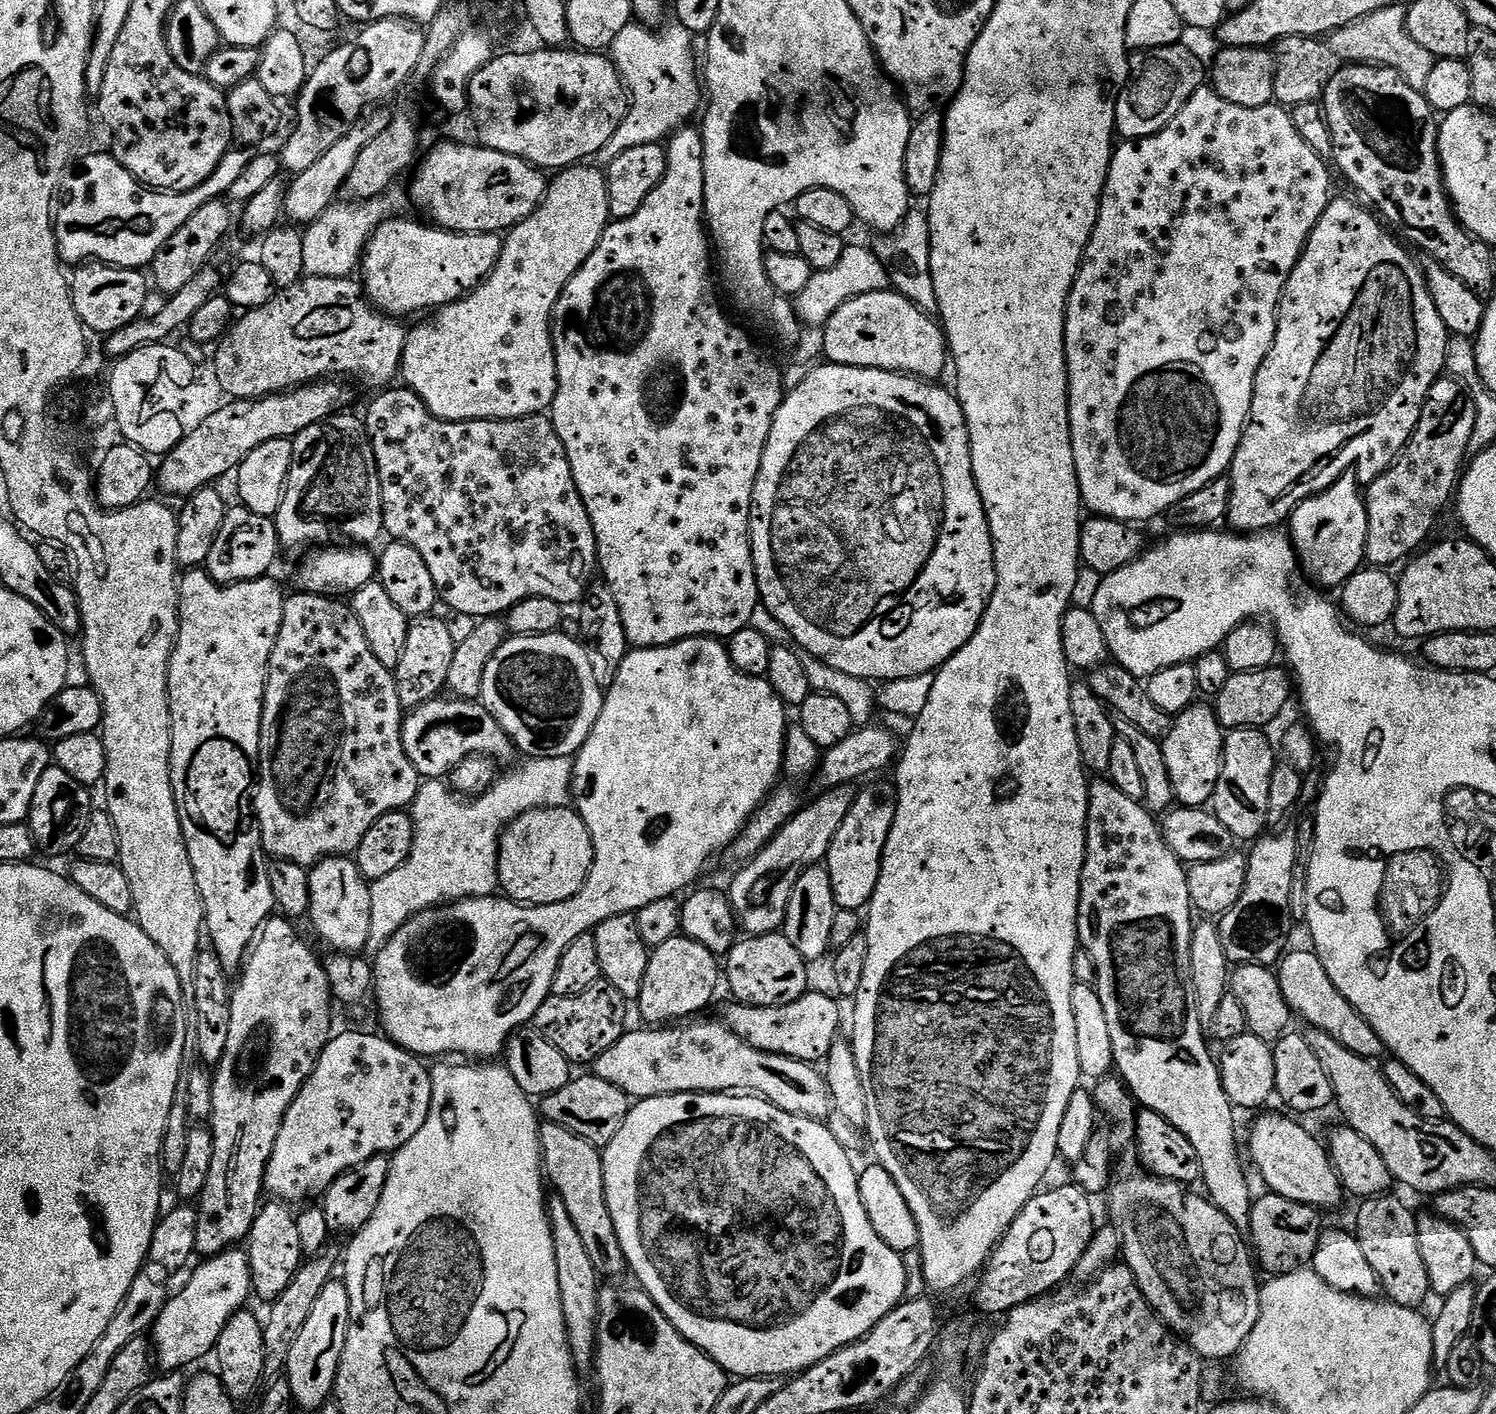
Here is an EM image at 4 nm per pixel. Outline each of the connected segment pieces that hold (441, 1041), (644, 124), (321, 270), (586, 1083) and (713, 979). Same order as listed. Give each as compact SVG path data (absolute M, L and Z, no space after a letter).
M695 636L661 648L635 649L634 658L626 659L622 666L618 666L614 682L604 693L604 705L598 714L598 722L594 722L594 730L590 730L586 742L576 753L572 766L574 808L580 813L582 822L586 822L586 830L590 830L590 838L596 851L596 861L592 864L592 872L586 878L582 890L574 894L574 898L561 904L529 906L493 894L482 898L458 900L438 908L428 908L425 912L413 916L379 949L380 957L374 960L374 1001L376 1000L377 1006L380 1007L383 1035L394 1041L399 1048L405 1048L406 1051L421 1058L448 1058L451 1057L448 1056L451 1052L457 1052L460 1055L457 1057L475 1058L480 1062L488 1062L499 1057L496 1055L499 1052L501 1055L505 1051L508 1041L535 1021L538 1006L542 1006L542 1002L546 1002L552 995L552 983L558 970L558 962L562 962L562 954L566 954L574 938L589 935L602 922L606 922L606 918L635 914L642 910L642 906L658 902L658 898L679 897L687 893L697 883L695 880L703 874L704 867L723 848L724 851L731 849L752 815L772 795L778 784L776 779L781 779L784 766L784 739L790 727L787 711L789 712L789 709L784 701L778 698L776 691L768 685L767 679L748 676L738 671L727 647L719 639Z
M633 22L624 27L622 34L618 34L618 38L614 38L610 49L610 59L615 62L616 69L620 71L620 79L623 80L627 95L630 97L630 107L622 126L614 134L614 138L610 138L610 142L606 142L606 146L602 146L602 150L598 150L595 159L601 165L607 166L614 158L618 158L618 154L622 154L622 150L667 141L672 133L679 132L691 121L688 119L695 114L699 104L701 107L702 80L694 70L692 37L693 33L687 32L677 22L669 23L659 30L653 30L639 22Z
M377 198L363 202L337 202L327 212L323 212L313 224L307 225L304 232L305 276L339 280L351 277L352 271L361 267L364 250L368 247L376 227L389 219L390 212L386 201L387 199Z
M594 1074L577 1075L568 1081L562 1090L554 1090L554 1094L543 1097L538 1104L538 1112L547 1123L557 1124L597 1146L606 1146L622 1130L622 1122L626 1122L630 1107L630 1098L618 1086L598 1078Z
M678 935L670 938L670 942L662 942L662 946L651 949L646 966L646 978L642 978L642 990L638 1007L644 1015L645 1025L648 1026L668 1026L673 1022L684 1022L695 1012L700 1012L716 996L716 987L722 984L722 964L702 942L694 942L686 935Z

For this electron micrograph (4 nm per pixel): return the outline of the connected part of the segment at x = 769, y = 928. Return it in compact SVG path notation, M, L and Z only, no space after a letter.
M845 786L829 788L821 793L820 798L813 804L805 803L799 812L793 814L776 831L774 838L770 838L768 845L741 867L744 869L733 878L732 885L726 888L728 901L732 903L732 909L736 915L736 923L747 935L765 936L771 932L780 932L784 926L786 910L790 906L790 894L794 894L794 882L802 878L807 868L815 868L821 862L827 861L830 842L834 834L838 834L838 826L842 826L846 814L850 814L850 806L856 801L857 789Z

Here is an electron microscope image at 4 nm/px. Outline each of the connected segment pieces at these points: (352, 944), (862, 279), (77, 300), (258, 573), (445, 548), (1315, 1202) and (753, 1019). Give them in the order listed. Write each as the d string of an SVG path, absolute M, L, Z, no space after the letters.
M332 856L321 860L308 873L310 886L310 921L316 932L332 947L336 954L360 954L369 947L370 938L370 894L369 881L364 879L355 859L347 856Z
M845 245L842 259L831 270L813 273L809 285L796 298L796 309L799 319L807 327L822 328L838 307L860 297L862 294L883 292L891 285L891 280L881 260L870 247Z
M84 262L75 272L70 280L74 310L89 333L111 334L141 319L150 291L149 277L143 271L103 262Z
M232 506L228 509L228 515L222 522L222 530L218 530L218 538L214 538L214 547L210 549L210 558L206 565L206 571L214 582L219 584L241 584L257 580L269 575L276 564L276 555L282 552L280 536L276 532L276 522L271 516L254 514L243 506Z
M407 386L389 387L381 391L380 396L368 408L366 423L368 437L374 450L374 458L380 475L382 490L382 510L384 511L384 532L392 535L393 541L414 546L418 554L422 554L426 567L434 578L437 597L444 600L453 609L453 613L477 618L496 618L506 614L518 602L526 598L550 598L555 604L567 606L583 601L590 585L593 583L592 571L598 568L596 559L596 539L594 526L590 522L590 514L578 494L578 486L574 482L574 474L570 470L570 458L566 458L566 446L562 446L562 438L558 438L558 430L554 430L551 419L547 415L523 416L513 420L443 420L432 416L430 410Z
M1284 1116L1258 1117L1248 1140L1248 1152L1269 1193L1321 1210L1336 1208L1346 1200L1329 1149L1325 1145L1323 1148L1302 1125Z
M809 990L802 998L786 1006L759 1008L739 1002L729 1003L722 1015L722 1023L731 1032L738 1034L750 1046L763 1052L789 1056L805 1062L827 1061L830 1050L836 1045L840 1032L840 1008L836 1005L835 995Z

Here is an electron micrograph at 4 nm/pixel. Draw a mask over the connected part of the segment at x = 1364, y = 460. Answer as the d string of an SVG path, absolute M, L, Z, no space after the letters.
M1329 199L1322 218L1318 218L1318 226L1314 226L1314 230L1308 236L1300 261L1294 266L1282 290L1274 343L1270 346L1270 354L1266 354L1262 366L1256 372L1256 385L1252 391L1252 414L1248 417L1248 423L1244 425L1244 433L1230 469L1232 493L1226 520L1227 523L1233 524L1229 525L1237 533L1251 534L1275 529L1283 520L1285 523L1291 517L1294 509L1302 501L1316 496L1319 492L1325 492L1334 482L1338 482L1338 478L1349 475L1355 464L1360 464L1358 480L1361 485L1367 486L1379 478L1386 469L1396 463L1400 453L1412 439L1418 426L1418 418L1422 418L1430 386L1434 386L1434 382L1445 375L1446 365L1450 360L1450 333L1438 314L1438 306L1434 306L1434 298L1428 293L1428 284L1424 280L1421 265L1412 261L1411 254L1403 248L1405 245L1381 223L1377 213L1369 210L1363 203L1360 204L1355 204L1352 200Z

